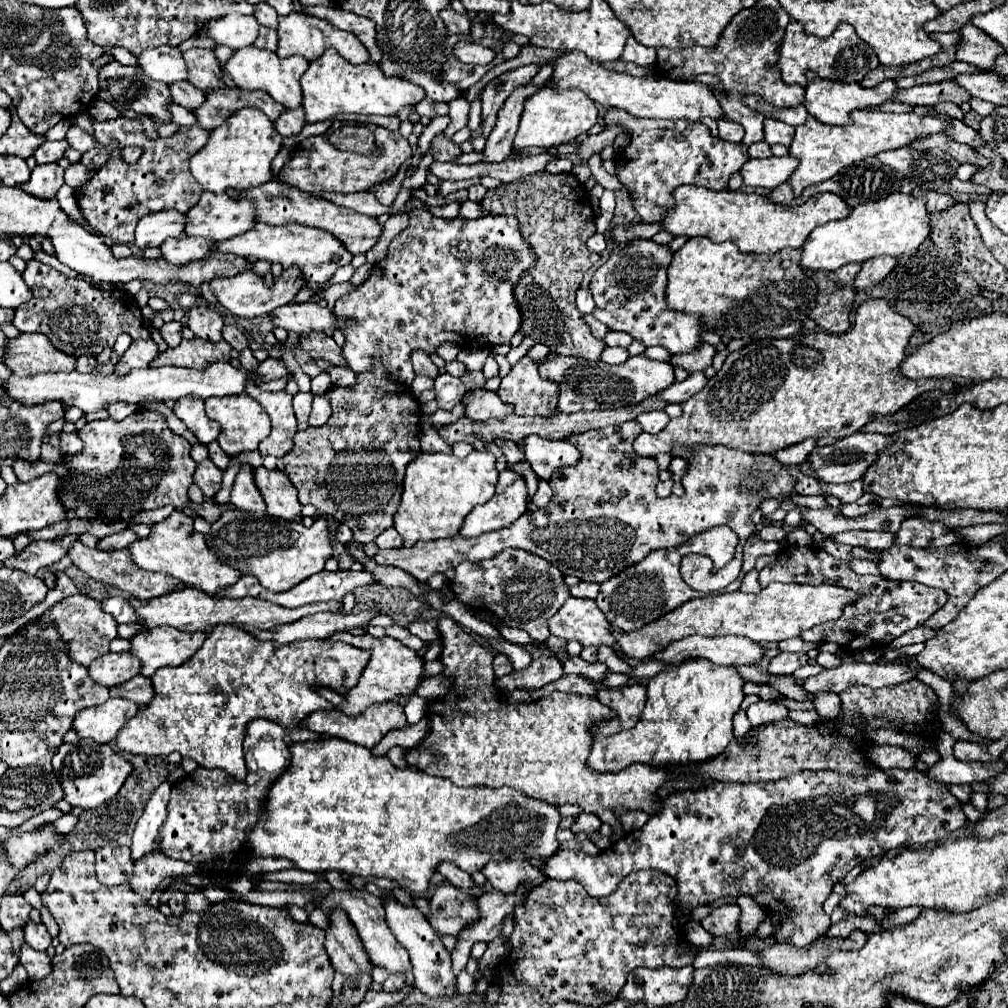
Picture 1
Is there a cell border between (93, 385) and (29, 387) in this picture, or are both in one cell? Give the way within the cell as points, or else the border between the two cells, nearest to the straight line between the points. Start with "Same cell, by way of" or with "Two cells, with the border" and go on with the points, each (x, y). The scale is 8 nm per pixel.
Same cell, by way of (62, 387)

